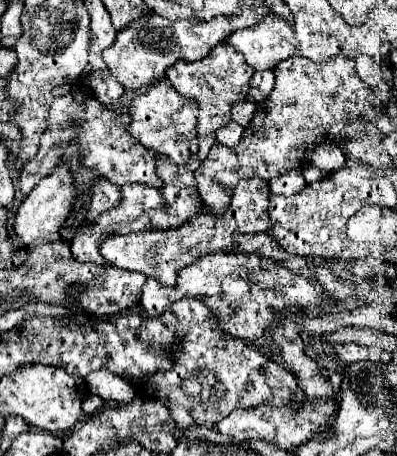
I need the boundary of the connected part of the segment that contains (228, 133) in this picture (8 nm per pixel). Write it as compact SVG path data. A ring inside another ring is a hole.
M229 121L219 131L215 131L215 141L225 147L235 147L241 139L241 133L243 133L243 127L237 127L233 121Z

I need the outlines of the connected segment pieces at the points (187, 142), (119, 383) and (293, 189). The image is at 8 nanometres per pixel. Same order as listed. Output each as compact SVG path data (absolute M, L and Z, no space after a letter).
M161 79L151 89L133 99L131 103L133 121L129 125L129 133L145 147L153 149L159 155L167 155L174 163L182 165L190 160L191 141L197 135L197 115L199 105L181 97L173 89L169 79Z
M105 369L90 373L84 381L89 393L98 395L106 401L127 404L136 396L136 390L131 384Z
M297 169L297 171L287 171L285 175L269 181L271 195L295 195L295 193L299 193L303 187L305 187L305 179L303 179L301 169Z

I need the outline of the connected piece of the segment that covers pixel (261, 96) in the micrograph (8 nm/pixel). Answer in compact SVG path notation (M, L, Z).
M255 71L251 83L249 83L248 98L256 102L262 102L273 90L275 85L274 71Z

